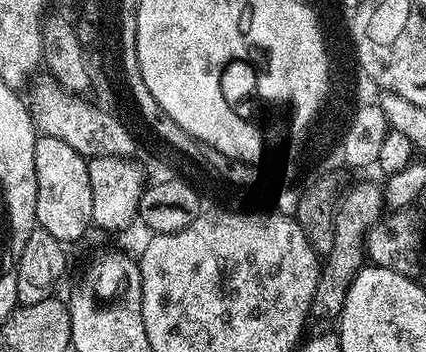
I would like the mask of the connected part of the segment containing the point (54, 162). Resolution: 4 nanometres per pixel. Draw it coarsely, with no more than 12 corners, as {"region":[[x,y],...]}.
{"region":[[35,144],[37,226],[63,244],[93,226],[87,159]]}

